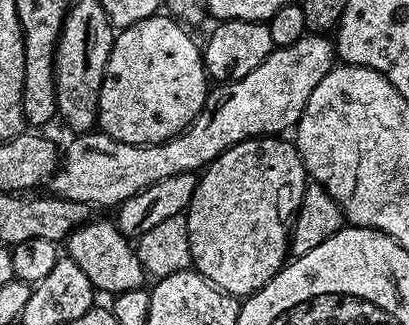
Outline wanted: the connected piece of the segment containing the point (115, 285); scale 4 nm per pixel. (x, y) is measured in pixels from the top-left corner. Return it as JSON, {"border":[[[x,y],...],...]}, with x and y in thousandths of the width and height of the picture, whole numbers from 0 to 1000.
{"border":[[[284,680],[210,683],[191,708],[169,717],[166,757],[164,791],[193,812],[193,825],[203,825],[203,840],[213,846],[213,862],[222,862],[230,895],[247,902],[249,892],[252,902],[267,905],[264,911],[284,911],[301,898],[320,898],[320,886],[357,877],[359,840],[345,818],[328,748],[291,714]]]}

